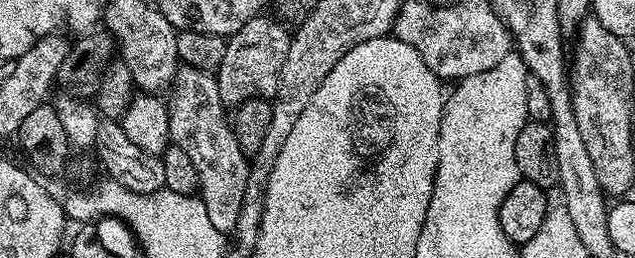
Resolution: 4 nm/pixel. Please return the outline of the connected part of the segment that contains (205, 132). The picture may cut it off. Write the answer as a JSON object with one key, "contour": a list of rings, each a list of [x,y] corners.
{"contour":[[[180,66],[175,71],[175,80],[165,103],[169,114],[170,143],[185,150],[196,167],[199,179],[197,195],[205,202],[213,227],[224,234],[234,232],[251,166],[235,137],[228,109],[219,93],[218,79],[200,68]]]}

